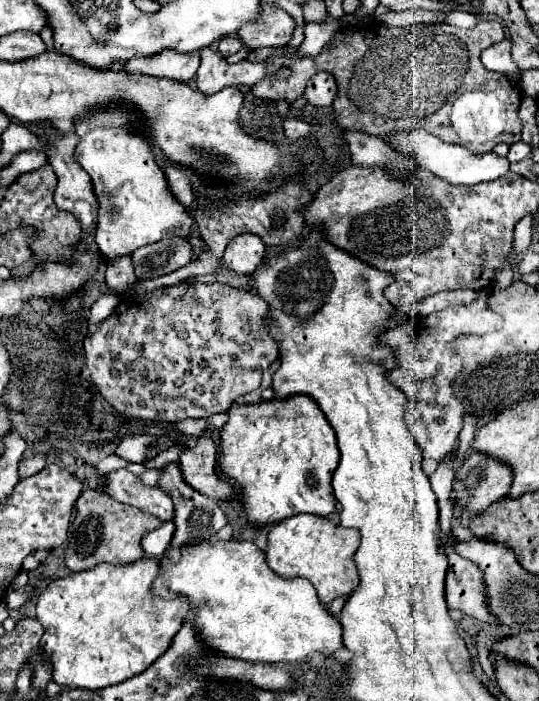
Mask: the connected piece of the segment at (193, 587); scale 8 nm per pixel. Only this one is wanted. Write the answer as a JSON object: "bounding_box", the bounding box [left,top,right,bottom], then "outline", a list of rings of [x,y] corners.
{"bounding_box":[153,540,343,664],"outline":[[[211,540],[205,544],[183,546],[181,550],[171,548],[169,558],[161,562],[161,574],[153,584],[153,592],[163,598],[185,594],[193,604],[197,604],[199,614],[193,624],[197,626],[199,636],[209,648],[231,658],[283,664],[305,662],[315,652],[321,658],[327,658],[335,650],[343,648],[343,626],[339,618],[329,612],[327,604],[319,600],[315,586],[307,578],[283,578],[277,572],[273,572],[267,566],[265,554],[253,542]]]}

